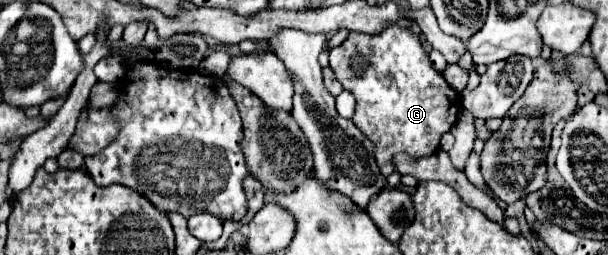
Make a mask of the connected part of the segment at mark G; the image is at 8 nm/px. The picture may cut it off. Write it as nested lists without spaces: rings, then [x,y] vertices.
[[[402,25],[388,27],[388,31],[380,31],[380,35],[350,33],[342,45],[330,49],[330,67],[342,87],[350,91],[356,99],[356,113],[352,115],[352,121],[374,143],[376,163],[384,177],[394,173],[392,157],[396,153],[404,151],[412,157],[434,155],[438,151],[440,137],[450,131],[462,109],[460,93],[454,91],[446,83],[446,79],[430,65],[428,53],[424,53],[420,39]]]

